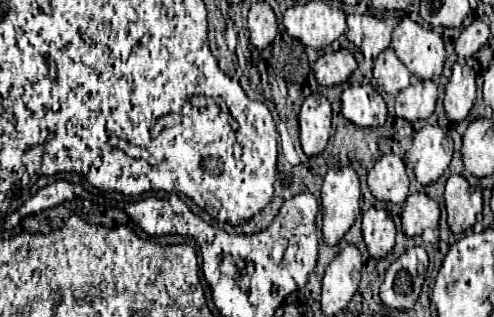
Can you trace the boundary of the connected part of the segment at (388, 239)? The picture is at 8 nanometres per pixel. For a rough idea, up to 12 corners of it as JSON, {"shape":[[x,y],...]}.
{"shape":[[387,209],[363,213],[363,239],[373,259],[395,245],[395,223]]}

